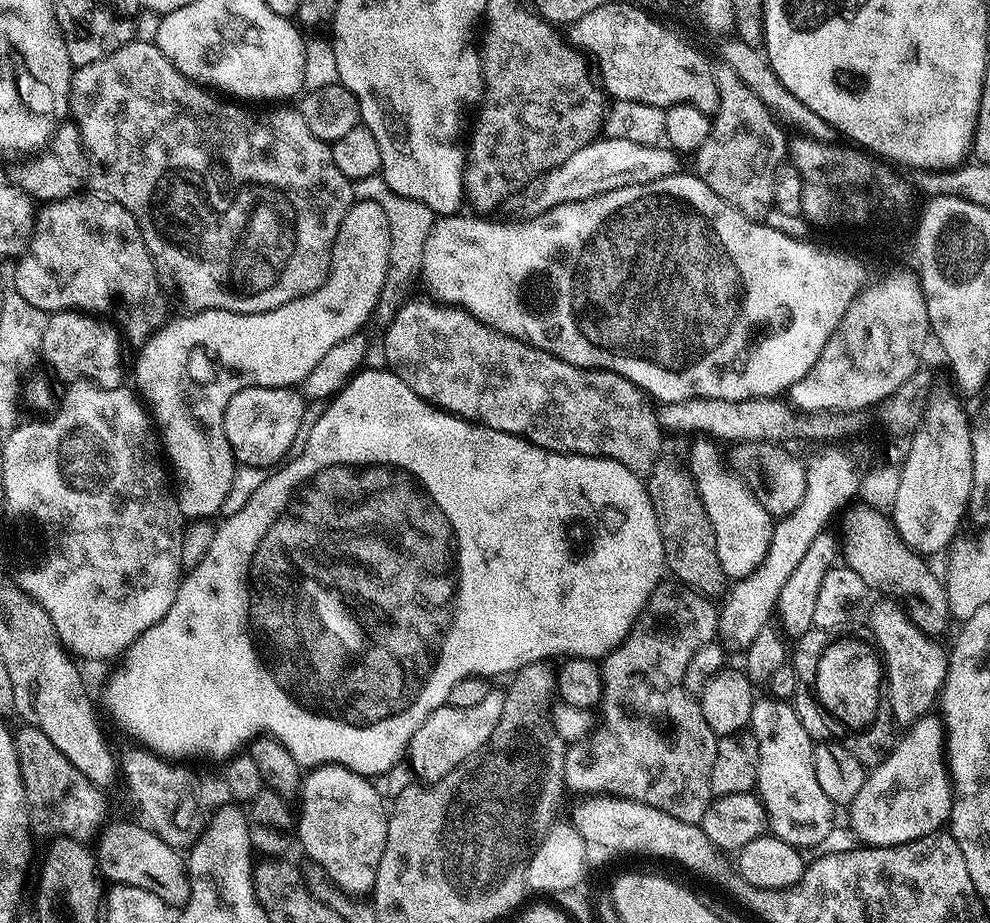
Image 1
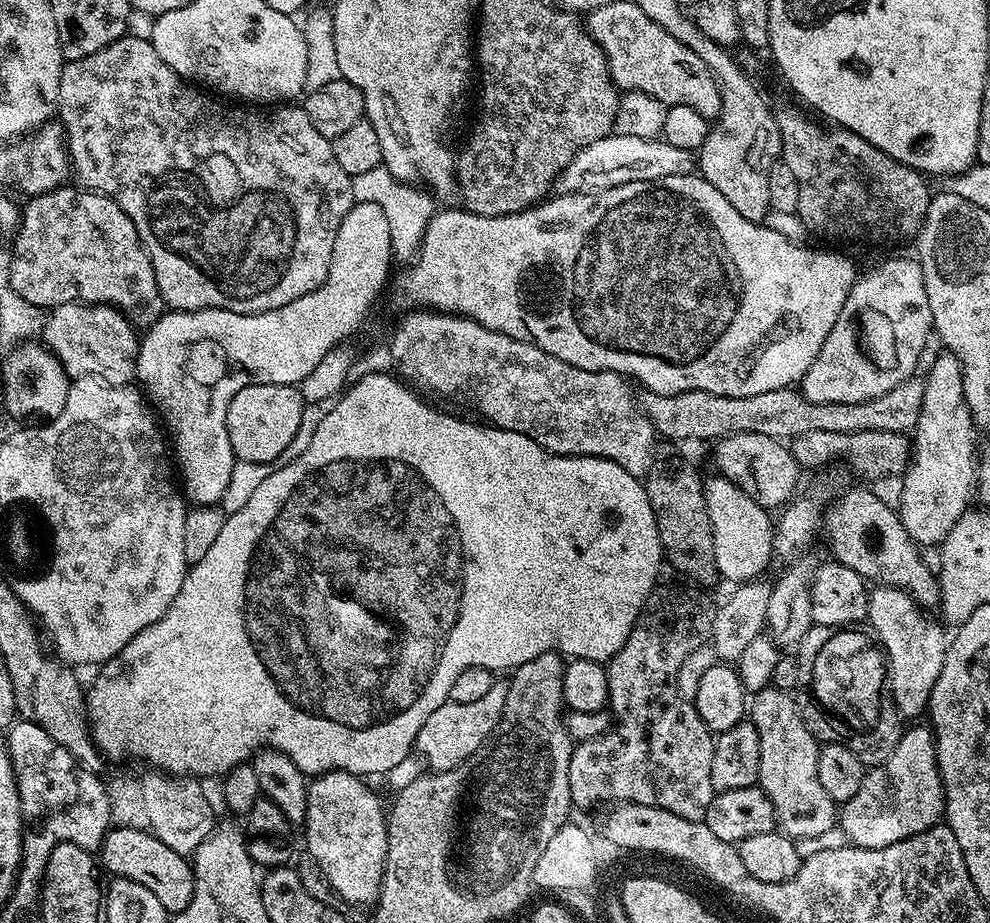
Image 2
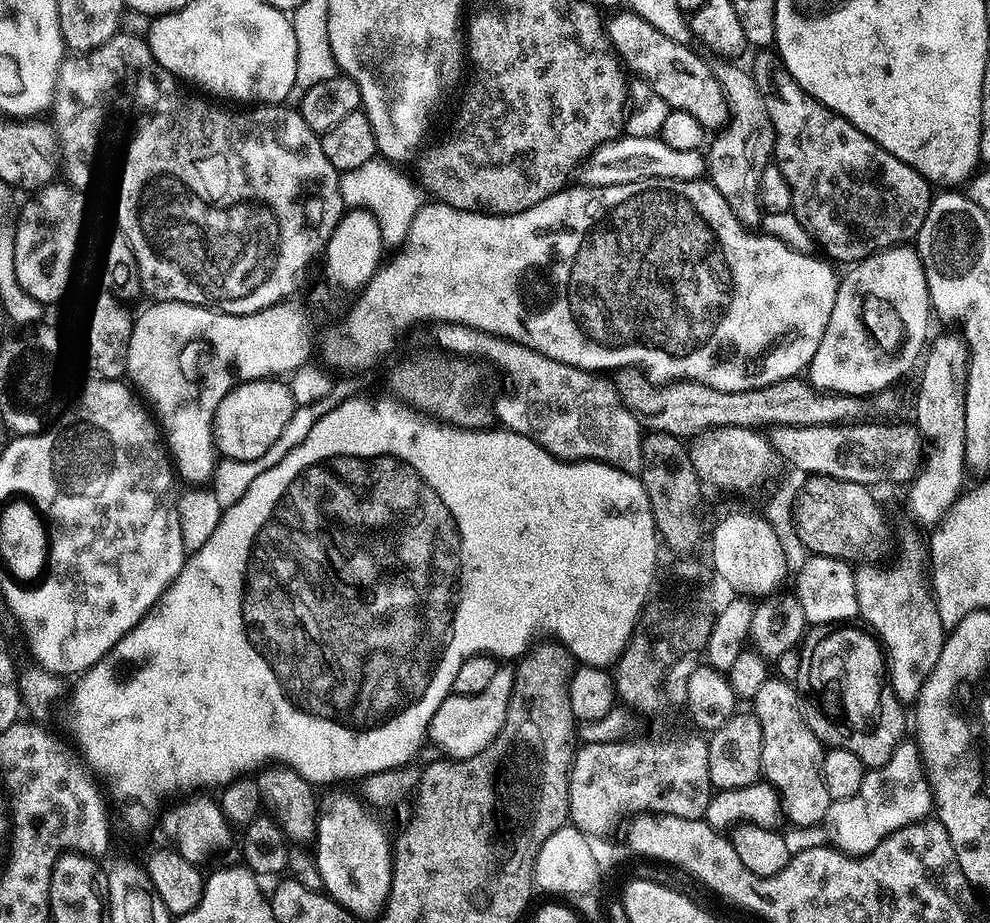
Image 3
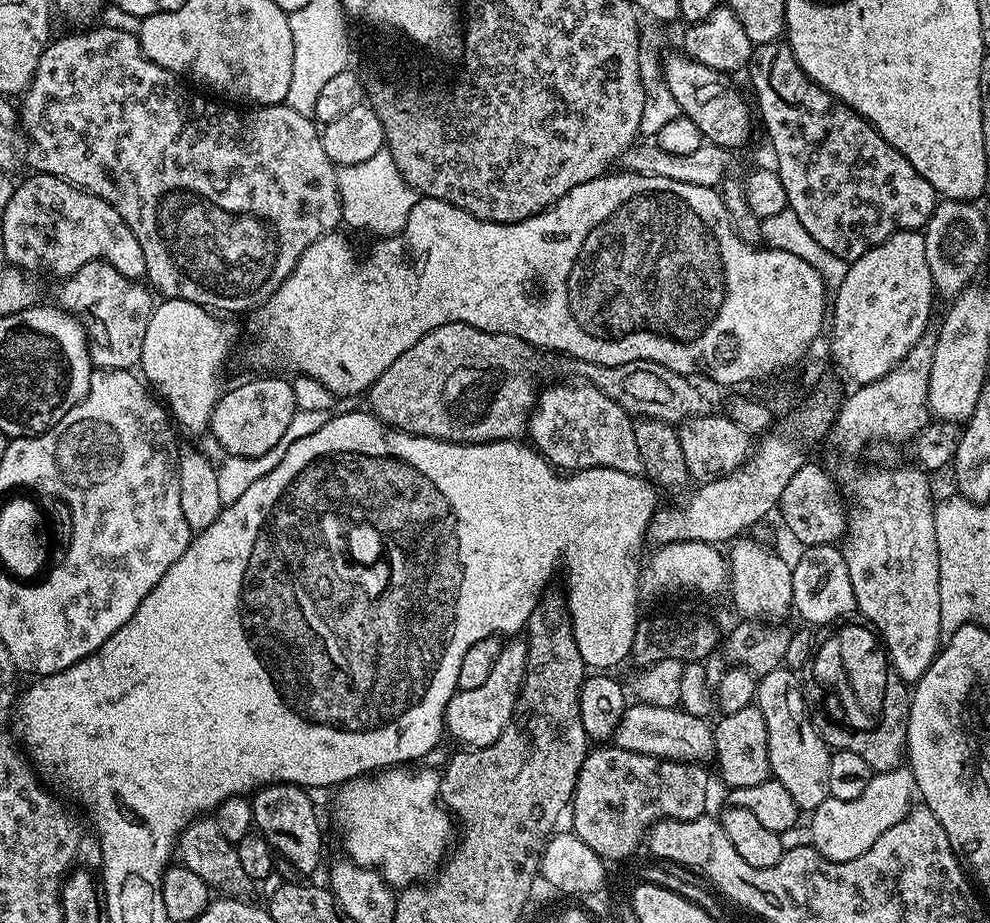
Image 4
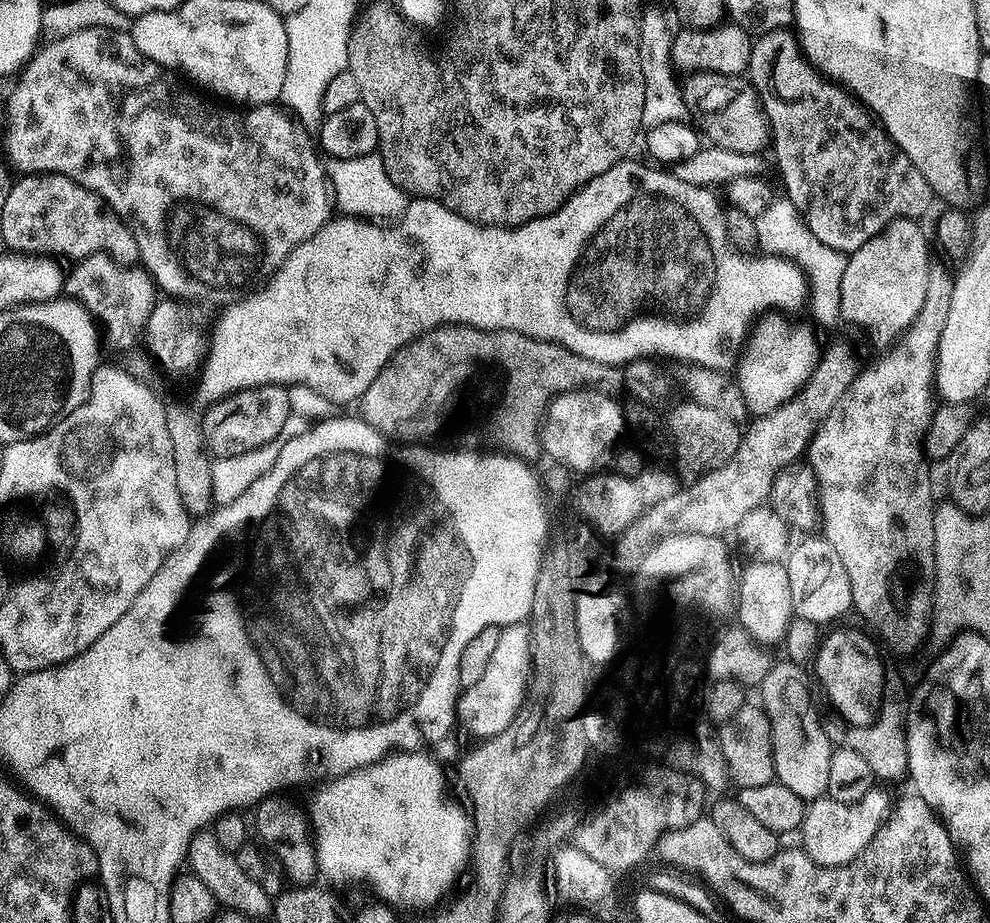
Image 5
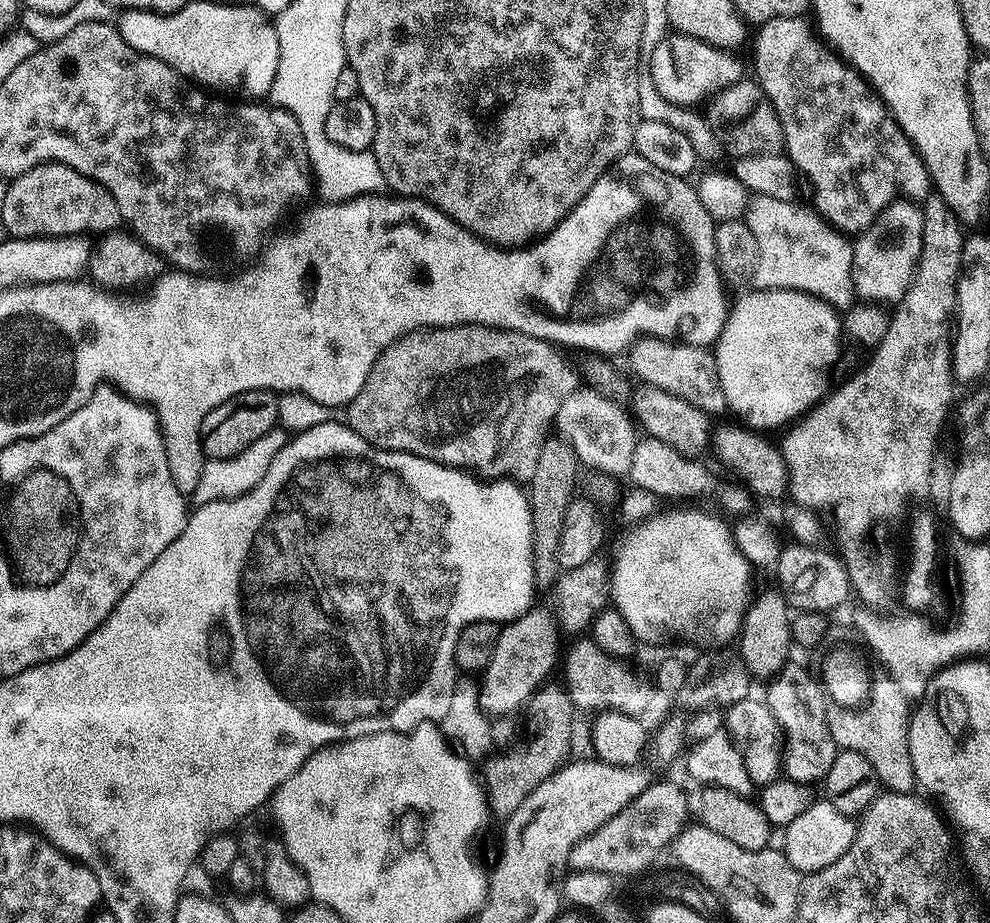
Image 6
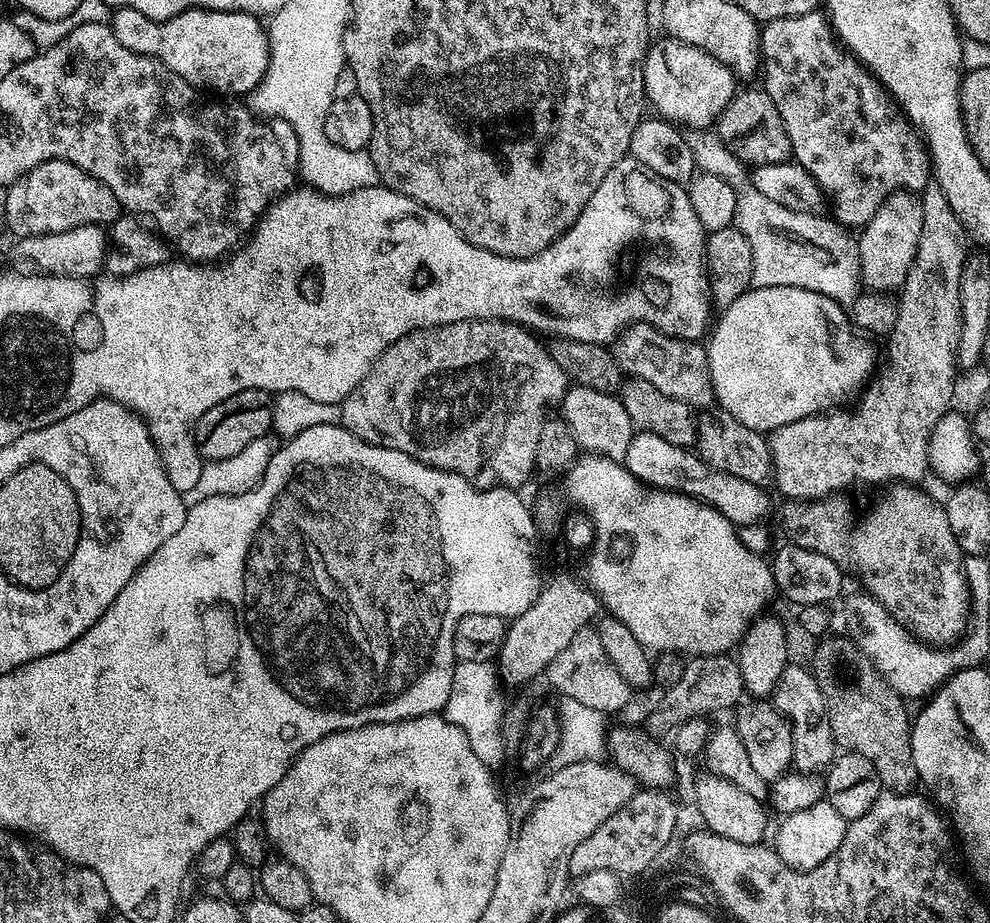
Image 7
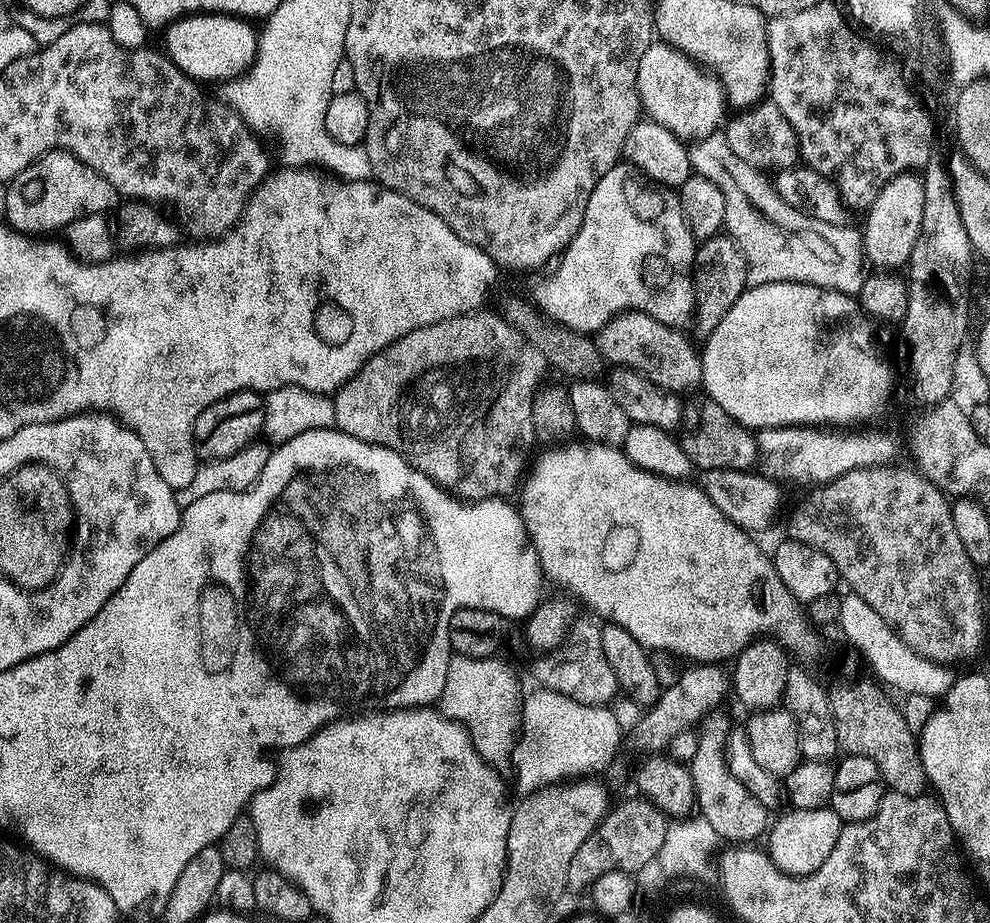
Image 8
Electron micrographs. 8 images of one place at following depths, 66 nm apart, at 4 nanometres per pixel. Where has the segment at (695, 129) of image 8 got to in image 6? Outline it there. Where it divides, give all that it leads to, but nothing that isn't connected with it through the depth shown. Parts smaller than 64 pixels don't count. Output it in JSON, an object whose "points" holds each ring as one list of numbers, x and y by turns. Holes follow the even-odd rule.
{"points":[[669,34,656,44,656,49,650,54,652,62,649,66,647,63,646,72,667,102,691,109,700,106,696,104,702,103,707,96,707,100,715,97,717,93,742,80,745,75,744,64,736,55,735,51,715,48,698,38]]}

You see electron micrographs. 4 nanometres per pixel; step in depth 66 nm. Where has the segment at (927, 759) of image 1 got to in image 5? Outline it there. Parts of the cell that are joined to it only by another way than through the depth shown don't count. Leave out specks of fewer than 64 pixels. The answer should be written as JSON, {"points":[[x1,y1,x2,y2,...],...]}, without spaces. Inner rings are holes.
{"points":[[873,786,858,802,834,802,828,795,813,800,807,805,804,822,798,829,798,836,804,839,803,851,809,858,824,868,849,864,868,845,876,831,884,824,890,811,890,799,883,787]]}

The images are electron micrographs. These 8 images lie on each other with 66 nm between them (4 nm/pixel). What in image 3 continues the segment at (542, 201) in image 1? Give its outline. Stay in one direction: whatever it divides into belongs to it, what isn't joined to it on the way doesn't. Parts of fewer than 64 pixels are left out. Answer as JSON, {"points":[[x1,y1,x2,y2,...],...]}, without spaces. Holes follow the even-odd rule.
{"points":[[624,134,596,148,583,165,583,172,583,183,598,188,650,178,698,180,705,175,706,156,701,150,674,150,674,146,666,146,666,142,659,136,634,138]]}

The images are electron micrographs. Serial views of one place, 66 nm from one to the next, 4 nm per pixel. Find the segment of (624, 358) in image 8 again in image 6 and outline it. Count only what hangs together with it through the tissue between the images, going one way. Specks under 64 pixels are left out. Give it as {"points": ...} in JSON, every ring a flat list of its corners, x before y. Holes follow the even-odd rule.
{"points":[[646,336,627,349,628,364,637,381,658,386,694,406,707,412,709,417,717,418,729,411,726,394,718,382,716,357,707,347,698,344,681,344,675,340,664,340,660,336]]}

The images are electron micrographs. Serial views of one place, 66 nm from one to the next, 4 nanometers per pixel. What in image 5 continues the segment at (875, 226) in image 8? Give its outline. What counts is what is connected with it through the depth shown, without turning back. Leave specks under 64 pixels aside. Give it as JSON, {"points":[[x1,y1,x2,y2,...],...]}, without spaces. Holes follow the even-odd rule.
{"points":[[901,218,891,220,884,229,870,242,858,246,848,257,848,265,842,274,842,302,840,303,840,315,845,321,857,324,860,328,872,332,876,340,888,340,892,342,899,337,901,332,912,324,918,316,918,310,922,308,922,302,926,300,926,282,928,281,928,236,920,229,921,221,916,218]]}

